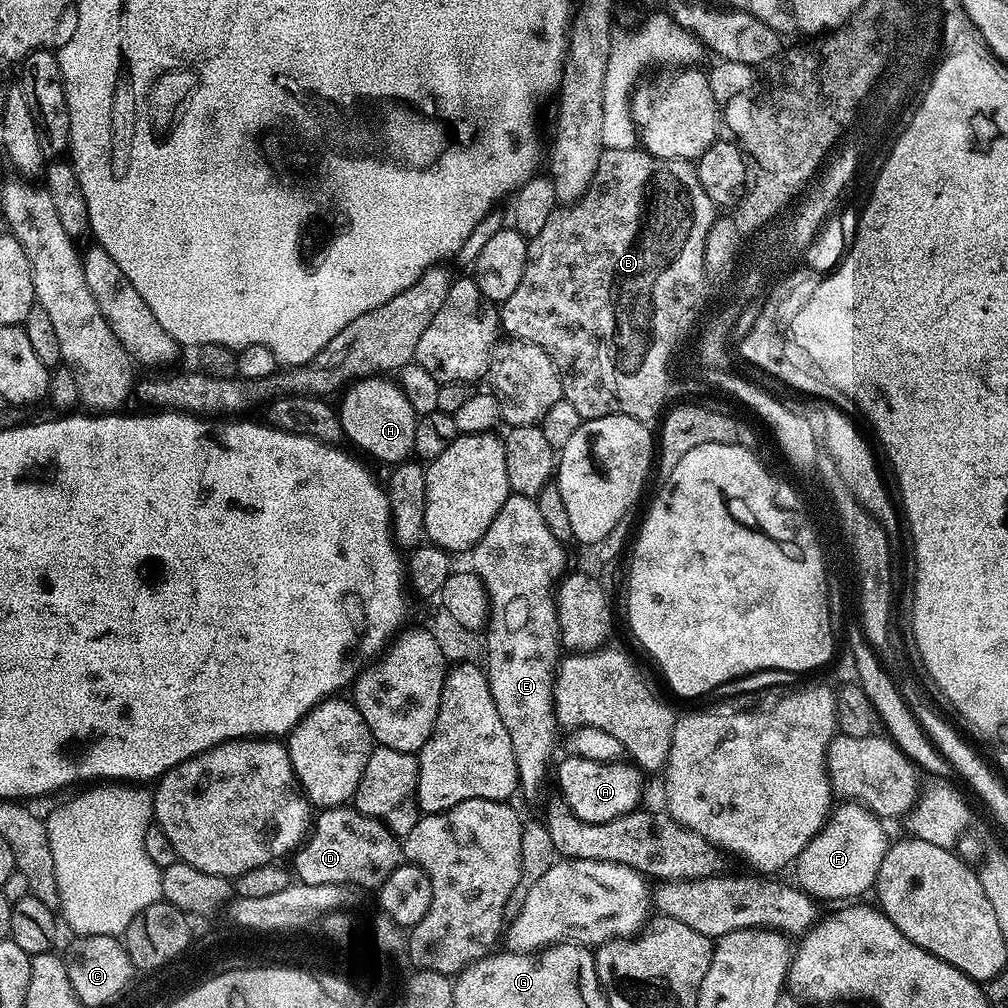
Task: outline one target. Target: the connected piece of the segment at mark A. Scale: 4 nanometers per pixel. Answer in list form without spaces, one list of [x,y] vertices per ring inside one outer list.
[[[565,755],[565,760],[555,765],[554,780],[560,783],[559,795],[570,811],[582,818],[582,822],[605,824],[614,818],[624,816],[628,812],[637,811],[641,807],[640,791],[644,788],[645,777],[641,769],[631,762],[603,764],[590,758]]]

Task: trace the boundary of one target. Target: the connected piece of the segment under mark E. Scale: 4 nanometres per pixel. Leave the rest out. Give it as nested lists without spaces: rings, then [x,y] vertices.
[[[510,494],[502,510],[498,510],[494,522],[490,522],[490,530],[482,534],[470,553],[471,571],[485,584],[491,608],[486,627],[488,695],[494,706],[498,706],[498,718],[502,718],[502,726],[506,726],[510,734],[510,746],[514,746],[514,758],[518,766],[518,792],[521,797],[524,795],[528,804],[540,804],[544,799],[549,799],[548,780],[550,784],[550,769],[554,764],[552,751],[556,748],[558,725],[556,709],[552,707],[552,685],[558,657],[562,652],[554,587],[566,572],[564,548],[561,540],[550,534],[550,526],[546,526],[546,521],[542,519],[535,499]]]

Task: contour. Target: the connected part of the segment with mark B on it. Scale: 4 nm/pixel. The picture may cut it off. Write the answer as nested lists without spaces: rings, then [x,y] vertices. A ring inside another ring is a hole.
[[[640,146],[626,150],[605,148],[602,158],[598,158],[598,170],[594,170],[592,181],[579,200],[555,208],[546,226],[542,226],[542,230],[538,230],[538,234],[528,240],[528,257],[526,270],[522,270],[522,282],[518,282],[514,294],[503,300],[498,308],[500,327],[511,339],[525,340],[534,346],[542,346],[542,350],[550,354],[564,387],[563,399],[568,400],[570,406],[574,406],[574,410],[578,410],[581,421],[603,416],[629,416],[635,420],[652,422],[656,420],[653,413],[662,412],[665,407],[660,403],[665,390],[665,356],[668,355],[675,330],[692,312],[692,303],[704,288],[706,234],[710,234],[710,226],[717,219],[717,205],[713,204],[710,198],[706,198],[706,190],[702,190],[702,182],[698,182],[696,169],[689,161],[663,160],[651,156]]]

